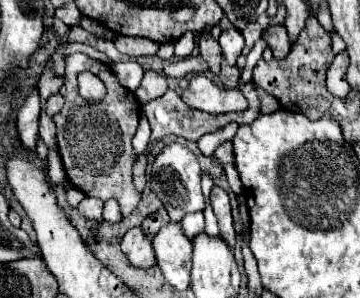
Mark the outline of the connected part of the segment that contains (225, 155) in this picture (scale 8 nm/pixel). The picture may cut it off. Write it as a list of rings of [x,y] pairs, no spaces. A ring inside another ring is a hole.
[[[225,141],[223,145],[219,145],[213,153],[213,159],[219,163],[219,165],[225,165],[225,163],[233,163],[233,147],[231,147],[231,141]]]

